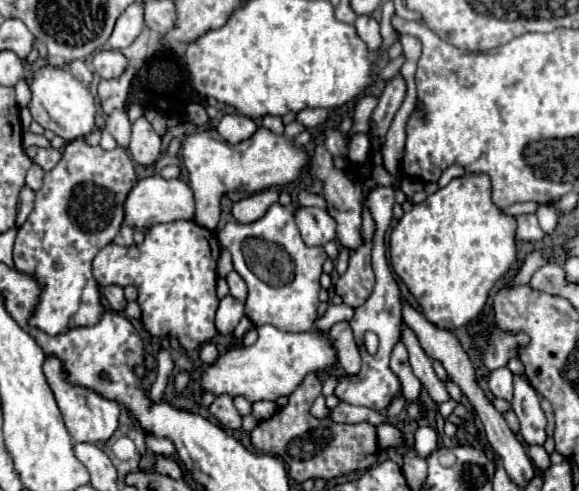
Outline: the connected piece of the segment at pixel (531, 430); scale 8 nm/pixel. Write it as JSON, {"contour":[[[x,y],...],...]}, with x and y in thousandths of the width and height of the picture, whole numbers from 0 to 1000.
{"contour":[[[886,766],[889,798],[883,815],[883,831],[900,859],[900,888],[910,904],[938,904],[941,900],[941,843],[931,831],[931,807],[921,786],[907,774],[907,766]]]}

